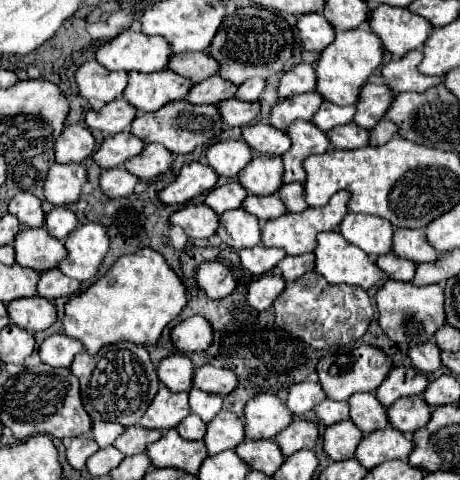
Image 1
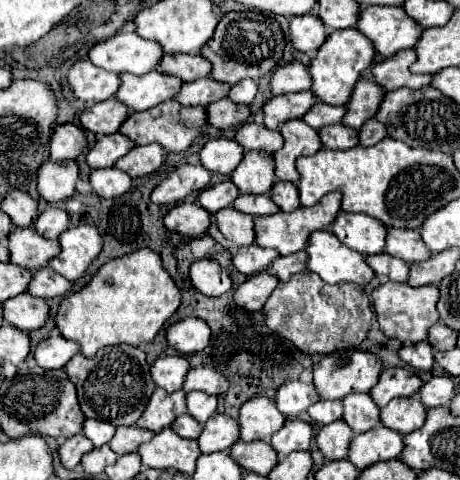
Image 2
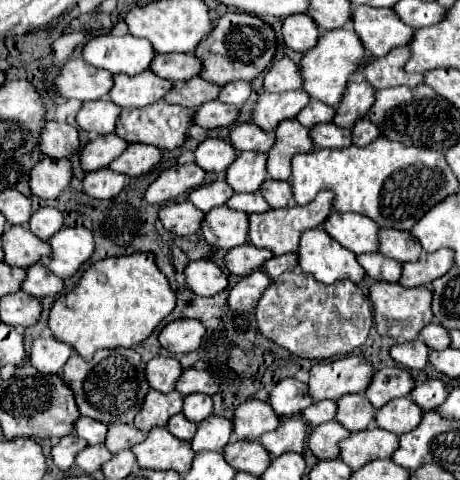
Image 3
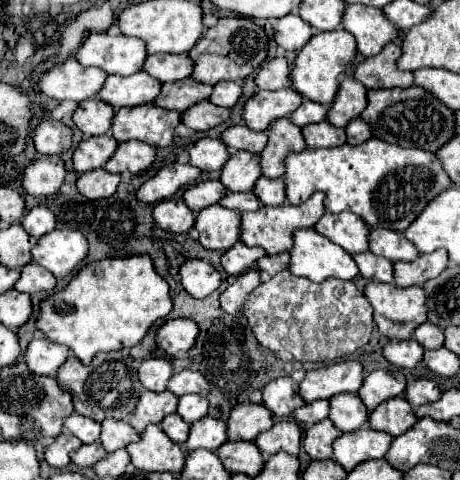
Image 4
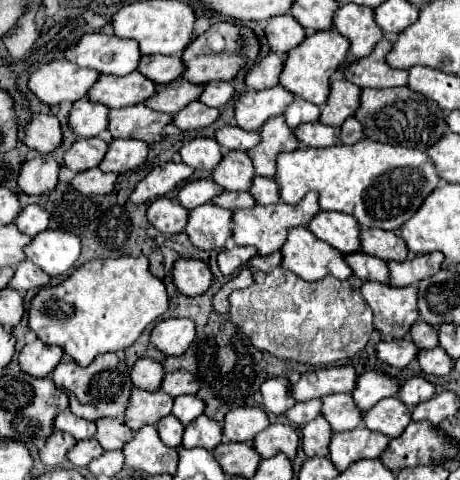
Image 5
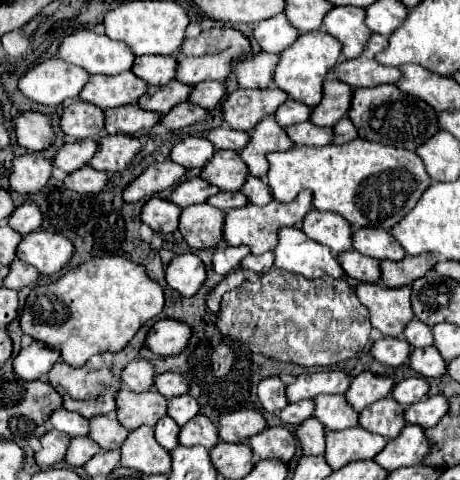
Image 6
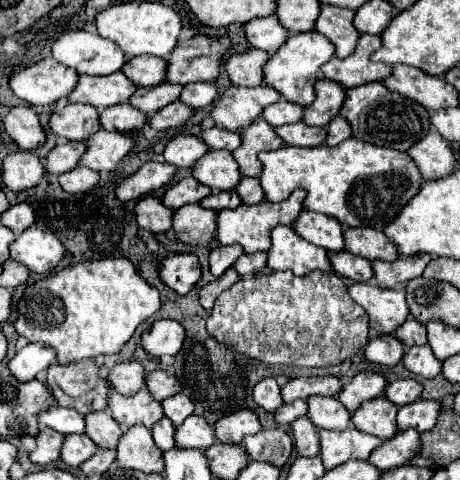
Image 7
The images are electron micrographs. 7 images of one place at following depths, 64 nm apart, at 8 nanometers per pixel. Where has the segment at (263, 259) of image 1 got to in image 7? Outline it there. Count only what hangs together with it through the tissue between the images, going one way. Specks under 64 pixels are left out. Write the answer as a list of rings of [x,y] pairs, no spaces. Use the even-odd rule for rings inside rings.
[[[216,246],[210,252],[210,272],[218,278],[222,276],[240,256],[244,250],[240,246]]]

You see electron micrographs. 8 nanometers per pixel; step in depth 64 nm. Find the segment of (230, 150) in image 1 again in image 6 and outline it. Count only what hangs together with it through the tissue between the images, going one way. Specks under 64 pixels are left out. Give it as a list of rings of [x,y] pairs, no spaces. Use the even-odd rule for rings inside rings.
[[[188,136],[174,146],[170,158],[186,168],[204,168],[214,154],[216,154],[216,148],[210,144],[208,138]]]

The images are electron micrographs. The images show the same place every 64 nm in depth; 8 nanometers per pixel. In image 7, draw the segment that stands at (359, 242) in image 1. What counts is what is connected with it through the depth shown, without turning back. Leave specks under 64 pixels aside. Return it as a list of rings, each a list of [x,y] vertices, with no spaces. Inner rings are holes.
[[[304,210],[294,224],[294,230],[304,240],[322,246],[330,252],[340,252],[344,248],[344,230],[336,218]]]

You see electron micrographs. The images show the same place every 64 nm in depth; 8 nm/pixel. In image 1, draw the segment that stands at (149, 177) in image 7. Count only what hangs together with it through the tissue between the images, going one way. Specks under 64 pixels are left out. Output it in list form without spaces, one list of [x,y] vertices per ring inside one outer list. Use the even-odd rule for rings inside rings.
[[[200,162],[186,164],[182,166],[176,180],[160,192],[160,202],[186,204],[196,196],[214,190],[218,184],[218,178],[220,176],[206,164],[200,164]]]

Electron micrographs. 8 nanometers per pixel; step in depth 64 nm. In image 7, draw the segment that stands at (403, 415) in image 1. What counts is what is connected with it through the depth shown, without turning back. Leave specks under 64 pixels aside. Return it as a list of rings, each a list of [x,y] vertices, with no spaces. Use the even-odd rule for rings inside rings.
[[[380,396],[364,402],[352,414],[352,424],[366,434],[378,436],[382,440],[390,440],[398,432],[396,412],[398,412],[398,406],[392,404],[386,396]]]

